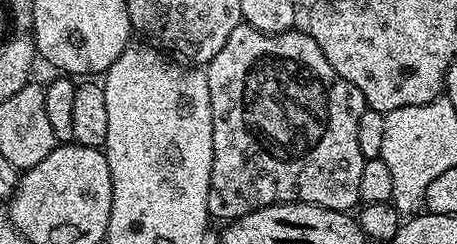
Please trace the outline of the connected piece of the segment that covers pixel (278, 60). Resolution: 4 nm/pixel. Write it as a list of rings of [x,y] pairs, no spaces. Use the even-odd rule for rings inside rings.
[[[244,23],[239,24],[237,30],[229,34],[229,42],[221,46],[217,58],[213,58],[206,65],[205,71],[209,82],[209,102],[213,110],[213,166],[207,195],[208,217],[215,219],[216,216],[222,222],[230,222],[270,204],[316,204],[329,210],[350,213],[360,203],[364,158],[361,146],[357,146],[357,122],[361,122],[361,114],[368,106],[361,90],[357,90],[353,82],[345,82],[345,78],[341,78],[341,74],[337,74],[337,70],[329,66],[329,58],[321,54],[321,46],[317,46],[317,42],[313,42],[313,38],[306,31],[292,30],[272,34],[258,32],[256,28]]]

